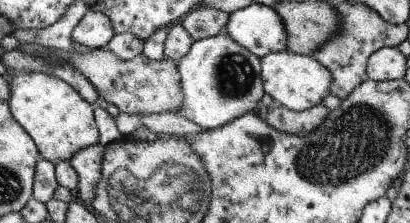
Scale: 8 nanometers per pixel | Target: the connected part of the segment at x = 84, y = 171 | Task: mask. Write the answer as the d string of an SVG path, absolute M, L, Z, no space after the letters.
M95 144L79 150L70 160L73 172L77 174L77 197L89 206L89 202L95 198L95 187L99 182L101 158L103 158L104 146Z

